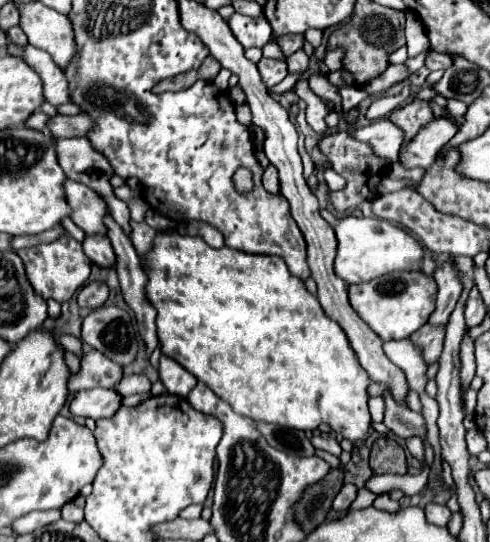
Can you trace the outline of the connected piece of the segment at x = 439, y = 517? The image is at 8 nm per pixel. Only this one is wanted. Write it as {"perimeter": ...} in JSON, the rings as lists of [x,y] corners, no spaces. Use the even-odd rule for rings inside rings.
{"perimeter":[[[427,502],[425,506],[425,514],[427,514],[427,520],[431,524],[437,524],[437,526],[447,526],[449,518],[451,518],[451,512],[447,506],[441,506],[437,502]]]}

